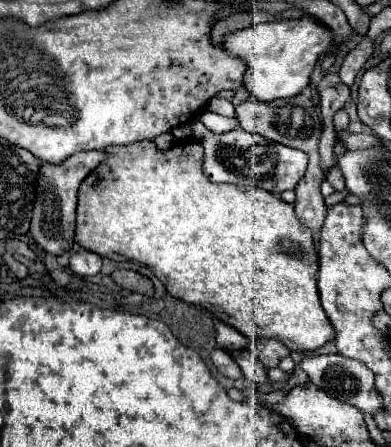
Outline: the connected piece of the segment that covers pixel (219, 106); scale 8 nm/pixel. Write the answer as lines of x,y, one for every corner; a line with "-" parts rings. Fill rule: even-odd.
215,97
209,101
209,111
215,111
219,115
227,115
227,117
233,117
235,115
235,109
233,109
233,103
229,99
223,99
223,97

